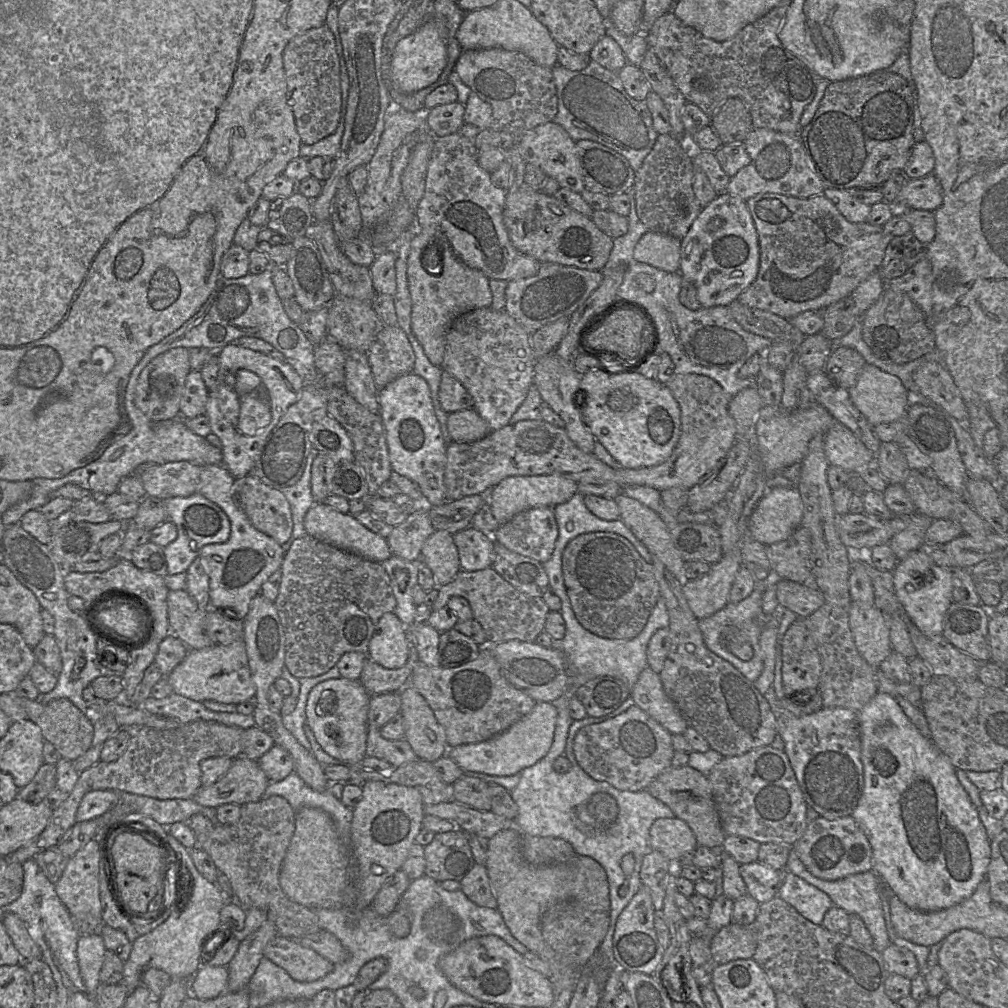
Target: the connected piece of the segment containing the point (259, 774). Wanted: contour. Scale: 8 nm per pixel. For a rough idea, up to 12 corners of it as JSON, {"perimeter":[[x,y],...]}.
{"perimeter":[[240,756],[192,799],[212,808],[260,800],[269,783],[257,760]]}

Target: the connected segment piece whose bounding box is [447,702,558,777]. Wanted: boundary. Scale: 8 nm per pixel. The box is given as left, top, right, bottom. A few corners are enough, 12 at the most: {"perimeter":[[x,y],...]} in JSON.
{"perimeter":[[538,702],[506,731],[448,749],[465,773],[512,776],[549,752],[557,710]]}

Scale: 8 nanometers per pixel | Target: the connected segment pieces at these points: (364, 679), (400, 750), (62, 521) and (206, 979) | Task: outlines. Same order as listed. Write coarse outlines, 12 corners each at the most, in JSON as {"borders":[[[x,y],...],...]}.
{"borders":[[[366,657],[360,682],[371,694],[400,692],[415,663],[388,669]],[[367,729],[366,756],[399,767],[418,759],[406,739]],[[101,497],[73,502],[49,521],[51,534],[73,522],[111,520]],[[201,965],[191,994],[208,1000],[227,989],[228,968]]]}

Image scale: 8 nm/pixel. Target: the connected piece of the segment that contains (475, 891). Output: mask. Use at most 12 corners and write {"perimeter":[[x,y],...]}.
{"perimeter":[[475,863],[460,890],[480,907],[497,908],[485,865]]}

